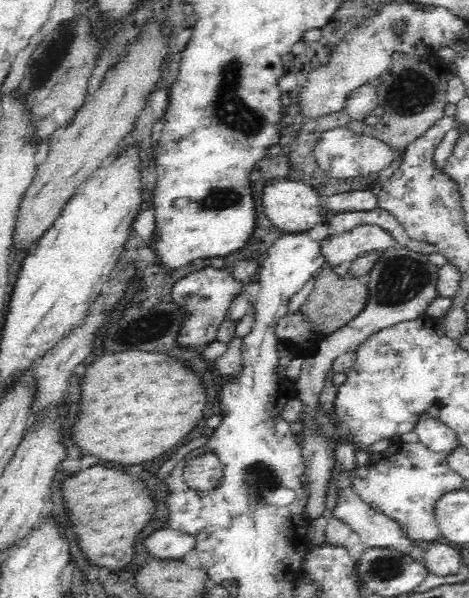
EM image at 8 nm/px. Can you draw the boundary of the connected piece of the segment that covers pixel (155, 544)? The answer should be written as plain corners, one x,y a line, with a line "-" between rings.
164,527
156,530
150,538
143,542
146,552
152,558
177,559
192,552
198,544
198,538
192,533

